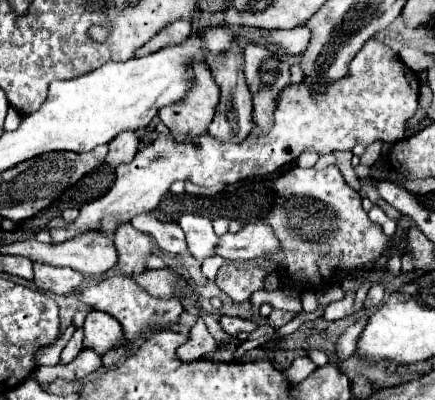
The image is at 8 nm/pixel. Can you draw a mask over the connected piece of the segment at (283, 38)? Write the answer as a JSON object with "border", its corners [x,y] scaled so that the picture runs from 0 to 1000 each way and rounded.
{"border":[[[685,65],[671,75],[607,75],[607,95],[648,120],[657,135],[680,140],[703,125],[713,105],[713,75],[703,65]]]}

